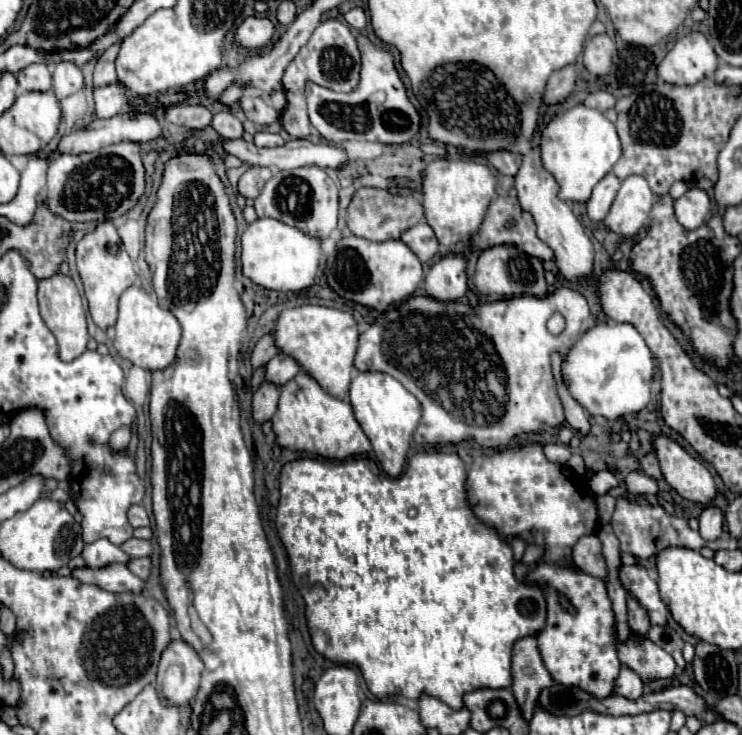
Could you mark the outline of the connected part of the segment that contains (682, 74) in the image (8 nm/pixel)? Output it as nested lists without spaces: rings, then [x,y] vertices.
[[[693,31],[677,39],[673,49],[657,65],[657,75],[665,83],[695,85],[703,77],[713,75],[717,65],[717,53],[709,45],[707,37],[699,31]]]

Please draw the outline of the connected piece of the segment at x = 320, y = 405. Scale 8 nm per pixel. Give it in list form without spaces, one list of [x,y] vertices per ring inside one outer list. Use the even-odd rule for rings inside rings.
[[[303,369],[281,387],[279,407],[271,421],[273,421],[273,431],[277,435],[277,443],[293,451],[309,451],[311,455],[327,459],[347,459],[371,451],[371,443],[363,433],[361,425],[357,423],[351,403],[329,395]]]

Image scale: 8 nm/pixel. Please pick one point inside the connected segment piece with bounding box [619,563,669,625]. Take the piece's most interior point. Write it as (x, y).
(635, 579)

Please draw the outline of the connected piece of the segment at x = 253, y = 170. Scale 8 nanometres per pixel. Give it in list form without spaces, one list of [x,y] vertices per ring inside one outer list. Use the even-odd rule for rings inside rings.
[[[257,165],[249,167],[239,179],[239,193],[255,199],[261,193],[263,185],[271,179],[271,175],[273,175],[273,171],[269,167],[257,167]]]

